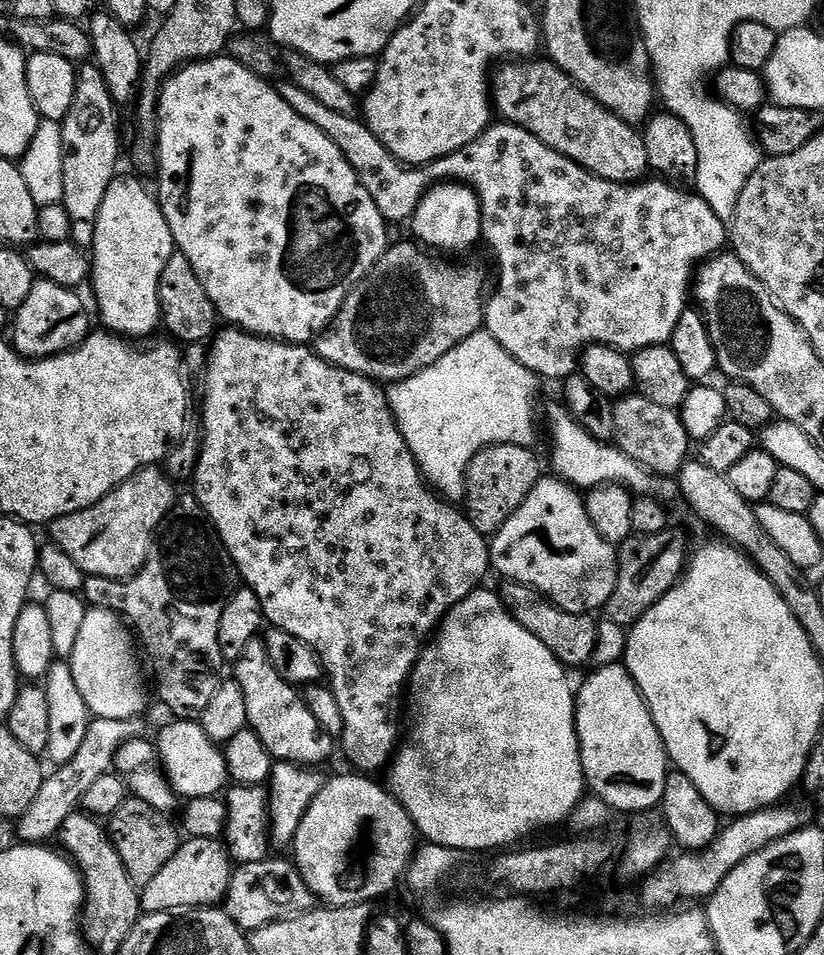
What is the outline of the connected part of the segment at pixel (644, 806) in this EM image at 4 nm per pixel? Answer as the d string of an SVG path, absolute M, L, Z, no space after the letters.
M623 663L597 667L576 692L576 737L580 743L582 770L587 787L595 799L616 812L648 812L659 809L660 799L666 790L666 778L670 771L668 751L664 748L662 734L654 726L644 695L638 690L634 678Z

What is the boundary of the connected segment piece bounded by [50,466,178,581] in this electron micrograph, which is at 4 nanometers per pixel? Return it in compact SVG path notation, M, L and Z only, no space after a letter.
M163 467L142 468L94 507L52 521L51 539L59 548L66 550L70 558L74 558L85 576L127 581L148 560L156 527L164 521L178 499L176 488Z

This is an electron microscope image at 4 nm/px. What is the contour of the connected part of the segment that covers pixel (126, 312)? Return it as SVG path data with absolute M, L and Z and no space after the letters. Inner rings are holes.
M124 174L112 180L106 197L99 207L95 224L95 242L92 247L90 262L90 284L98 302L100 316L104 319L103 327L125 338L148 338L161 323L160 299L158 286L166 262L176 254L173 235L169 223L157 197L142 186L141 182Z

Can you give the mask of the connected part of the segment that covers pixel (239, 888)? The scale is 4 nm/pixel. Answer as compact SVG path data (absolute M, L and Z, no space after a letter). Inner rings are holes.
M269 858L241 864L233 871L222 907L224 913L247 934L267 924L288 920L291 916L300 916L304 912L312 911L314 897L310 886L306 886L300 869L291 859Z

